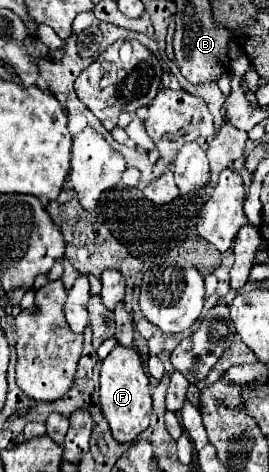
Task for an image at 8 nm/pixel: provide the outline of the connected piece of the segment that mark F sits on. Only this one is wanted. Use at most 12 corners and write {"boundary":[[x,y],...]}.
{"boundary":[[137,347],[101,363],[99,401],[111,433],[131,443],[151,415]]}

